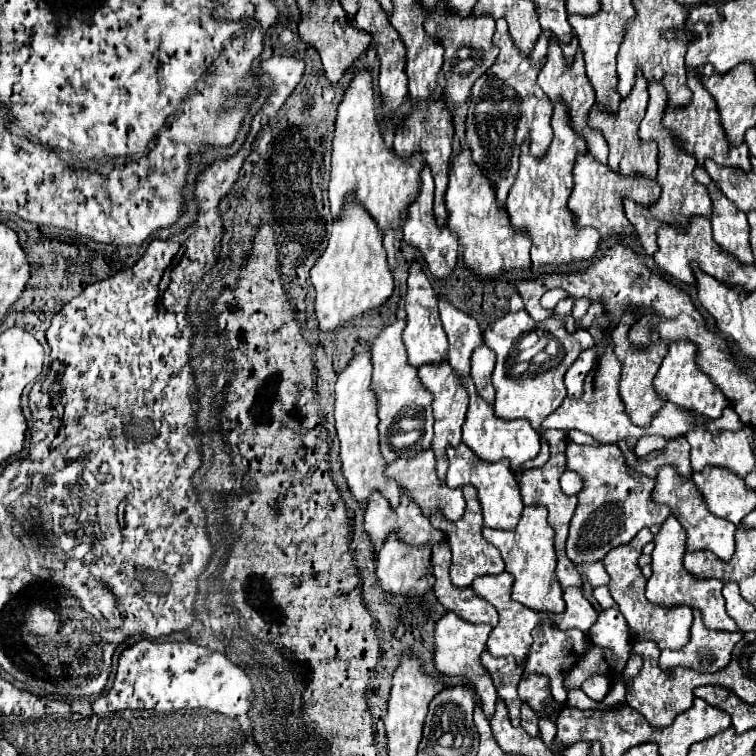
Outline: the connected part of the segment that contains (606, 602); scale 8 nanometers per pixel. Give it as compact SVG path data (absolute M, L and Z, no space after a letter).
M597 587L597 589L593 589L593 597L595 597L595 599L597 599L597 603L601 605L601 609L615 607L615 601L611 599L611 595L609 595L609 589L607 589L607 587Z

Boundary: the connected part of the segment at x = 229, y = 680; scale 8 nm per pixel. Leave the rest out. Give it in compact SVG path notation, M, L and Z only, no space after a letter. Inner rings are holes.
M139 639L123 649L113 687L89 703L89 713L107 715L107 711L123 711L123 707L131 707L131 711L159 711L159 715L167 715L167 711L211 711L215 719L239 719L243 731L237 731L237 739L253 739L247 719L251 695L249 677L225 655L191 641Z

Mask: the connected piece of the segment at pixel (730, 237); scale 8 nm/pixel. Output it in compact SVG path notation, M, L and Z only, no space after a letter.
M697 167L693 171L695 179L707 187L711 201L713 201L713 215L711 215L711 227L713 227L713 241L729 255L733 255L739 263L751 265L753 255L749 247L749 225L747 217L733 207L733 203L715 187L711 177L703 167Z

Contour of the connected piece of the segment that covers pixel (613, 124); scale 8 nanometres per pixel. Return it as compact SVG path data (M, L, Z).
M639 73L637 81L633 85L633 91L621 101L615 117L607 115L599 107L591 107L591 111L589 111L589 127L601 131L607 145L609 145L609 167L623 177L631 177L631 175L643 175L645 179L657 177L657 145L655 143L643 143L637 135L639 123L643 121L643 115L647 109L647 97L649 97L647 81Z

